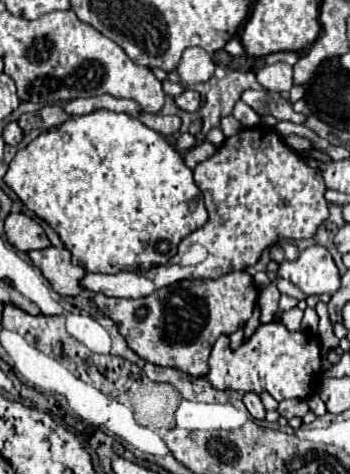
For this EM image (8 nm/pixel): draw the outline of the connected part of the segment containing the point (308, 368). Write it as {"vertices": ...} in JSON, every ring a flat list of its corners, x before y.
{"vertices":[[281,322,261,324,251,338,245,338,237,350,229,346,229,336,223,334,215,342,211,356,209,356,209,372,207,380,215,390,233,390,233,392,255,392,263,394,269,392,277,402,287,398,311,398,319,390,321,382,321,342,319,336,313,338,305,332,291,332]]}

